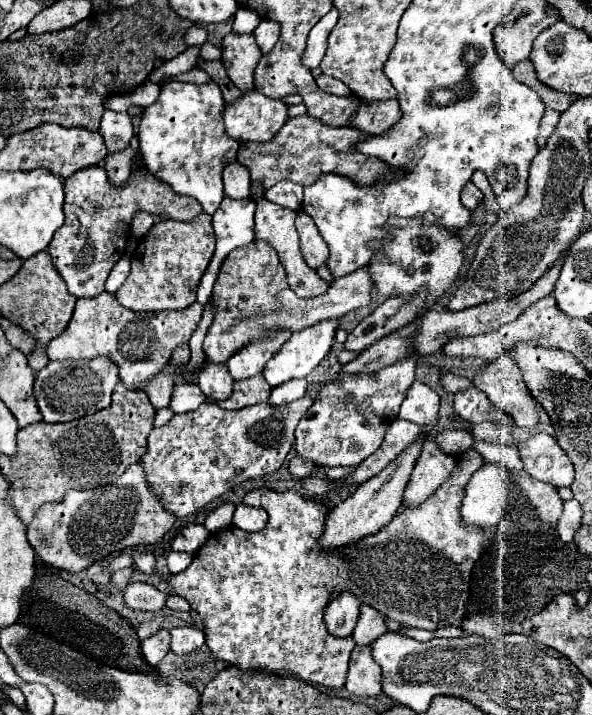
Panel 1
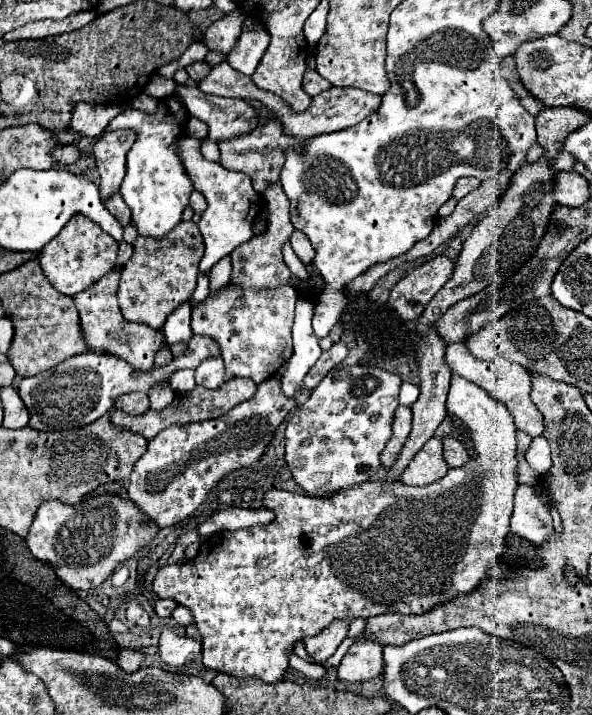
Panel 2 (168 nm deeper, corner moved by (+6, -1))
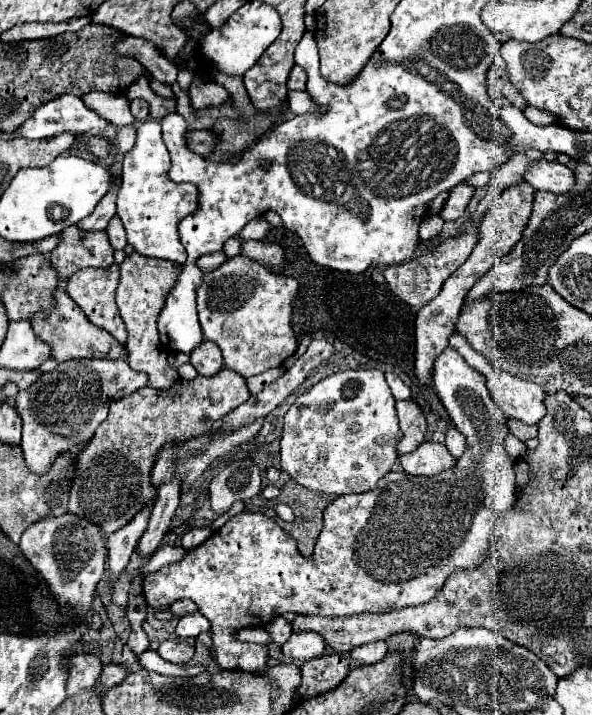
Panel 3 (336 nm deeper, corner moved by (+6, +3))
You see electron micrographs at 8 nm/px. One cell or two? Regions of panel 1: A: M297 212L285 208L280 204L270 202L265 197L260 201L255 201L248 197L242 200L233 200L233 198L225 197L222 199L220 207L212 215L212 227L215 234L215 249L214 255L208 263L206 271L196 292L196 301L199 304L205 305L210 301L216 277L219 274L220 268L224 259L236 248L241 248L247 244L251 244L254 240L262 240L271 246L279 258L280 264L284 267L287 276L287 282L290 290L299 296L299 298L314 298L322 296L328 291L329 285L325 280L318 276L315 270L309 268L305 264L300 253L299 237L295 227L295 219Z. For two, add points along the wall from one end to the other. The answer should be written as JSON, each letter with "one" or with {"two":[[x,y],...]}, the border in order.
{"A":{"two":[[257,201],[254,210],[255,238]]}}

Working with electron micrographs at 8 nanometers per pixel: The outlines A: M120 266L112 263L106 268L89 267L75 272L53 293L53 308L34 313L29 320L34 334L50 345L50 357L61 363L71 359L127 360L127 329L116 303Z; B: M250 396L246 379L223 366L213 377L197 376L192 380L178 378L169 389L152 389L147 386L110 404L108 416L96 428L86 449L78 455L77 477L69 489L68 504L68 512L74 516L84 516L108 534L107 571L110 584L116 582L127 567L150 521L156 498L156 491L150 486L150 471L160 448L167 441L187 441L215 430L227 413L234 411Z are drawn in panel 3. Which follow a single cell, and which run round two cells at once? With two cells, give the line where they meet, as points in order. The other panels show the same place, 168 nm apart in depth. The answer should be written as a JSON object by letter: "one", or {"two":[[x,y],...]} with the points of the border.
{"A":{"two":[[63,286],[65,292],[91,322],[109,332],[124,346]]},"B":{"two":[[154,498],[128,522],[108,535]]}}

